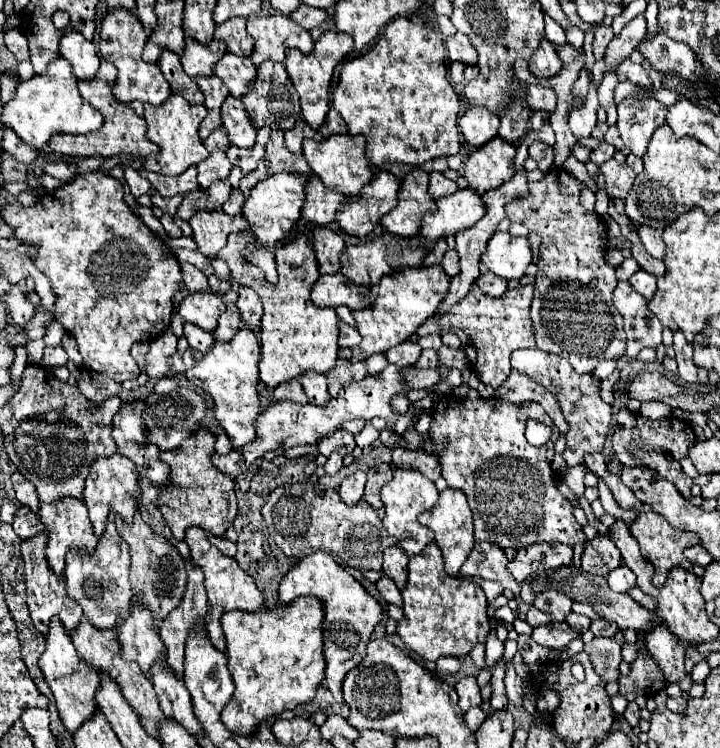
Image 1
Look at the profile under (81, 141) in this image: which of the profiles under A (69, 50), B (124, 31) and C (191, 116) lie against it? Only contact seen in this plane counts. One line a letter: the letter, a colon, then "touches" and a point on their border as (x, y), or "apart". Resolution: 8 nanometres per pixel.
A: touches (92, 76)
B: touches (114, 81)
C: touches (149, 139)

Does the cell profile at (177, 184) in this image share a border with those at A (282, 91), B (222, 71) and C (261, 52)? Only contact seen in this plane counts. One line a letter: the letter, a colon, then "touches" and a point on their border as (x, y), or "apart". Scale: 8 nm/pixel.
A: apart
B: apart
C: apart

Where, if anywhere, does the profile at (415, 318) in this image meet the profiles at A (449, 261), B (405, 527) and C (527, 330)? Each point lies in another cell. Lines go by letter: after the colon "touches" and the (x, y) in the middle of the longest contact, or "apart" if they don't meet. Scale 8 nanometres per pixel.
A: touches (445, 271)
B: apart
C: touches (425, 321)

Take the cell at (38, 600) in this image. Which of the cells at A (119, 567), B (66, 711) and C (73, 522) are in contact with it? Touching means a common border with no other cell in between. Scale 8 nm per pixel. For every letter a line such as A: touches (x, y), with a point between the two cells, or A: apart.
A: touches (72, 597)
B: touches (60, 623)
C: touches (45, 559)

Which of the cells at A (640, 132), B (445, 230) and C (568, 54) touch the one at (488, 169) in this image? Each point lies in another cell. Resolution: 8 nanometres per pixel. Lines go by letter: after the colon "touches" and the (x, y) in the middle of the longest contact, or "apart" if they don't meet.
A: apart
B: touches (473, 190)
C: apart

